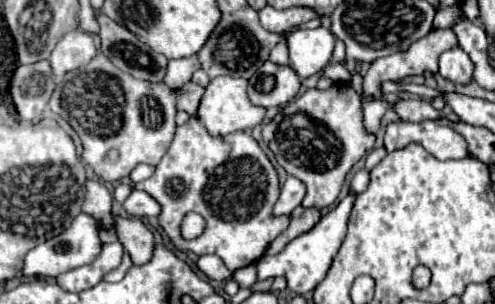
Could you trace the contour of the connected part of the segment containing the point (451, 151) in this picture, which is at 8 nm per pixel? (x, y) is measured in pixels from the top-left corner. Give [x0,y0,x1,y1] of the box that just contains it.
[385,121,467,159]

